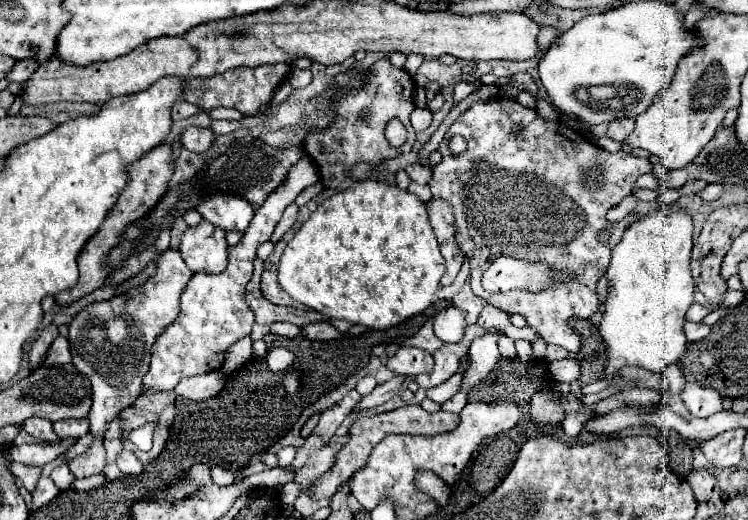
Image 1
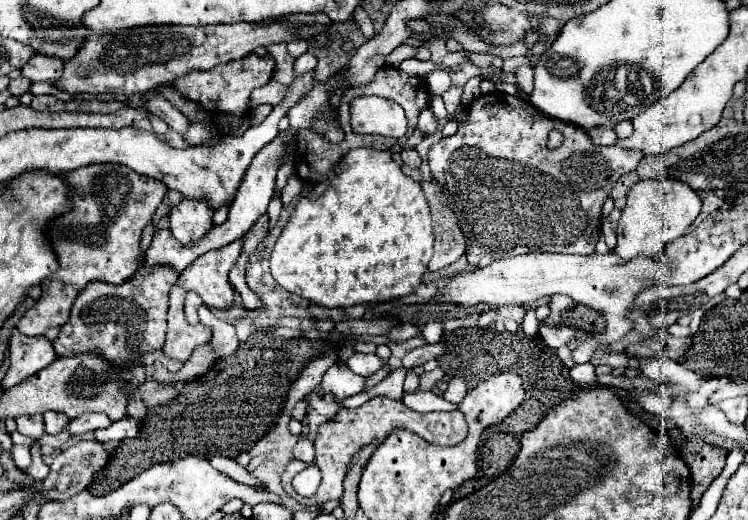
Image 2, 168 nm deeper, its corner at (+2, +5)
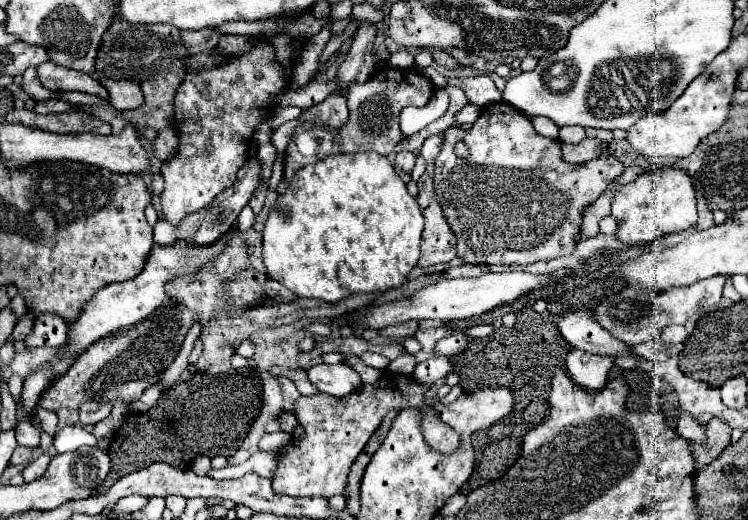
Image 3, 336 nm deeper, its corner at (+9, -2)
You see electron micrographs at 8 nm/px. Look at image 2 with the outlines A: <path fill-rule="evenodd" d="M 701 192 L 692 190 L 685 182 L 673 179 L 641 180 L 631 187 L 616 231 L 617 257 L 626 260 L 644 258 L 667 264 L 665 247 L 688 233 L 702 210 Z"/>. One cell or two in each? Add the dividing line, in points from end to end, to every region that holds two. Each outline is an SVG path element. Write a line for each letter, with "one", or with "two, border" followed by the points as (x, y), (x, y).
A: one

